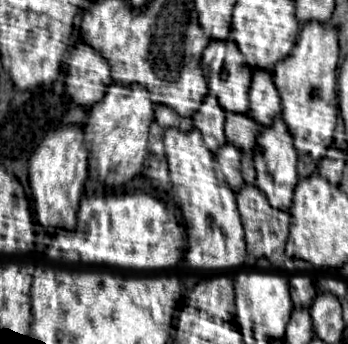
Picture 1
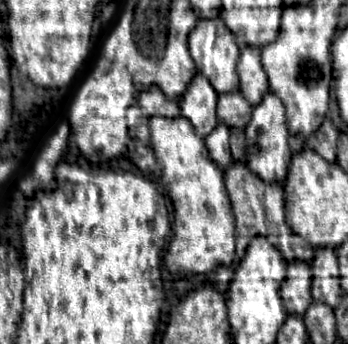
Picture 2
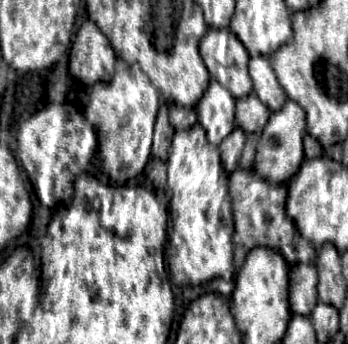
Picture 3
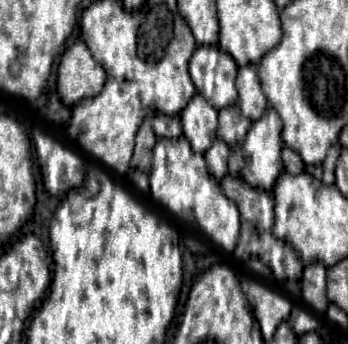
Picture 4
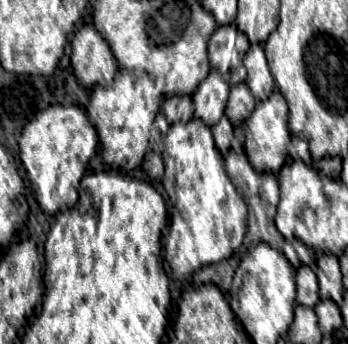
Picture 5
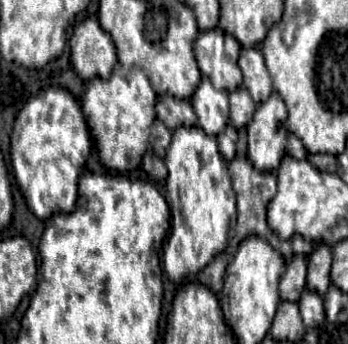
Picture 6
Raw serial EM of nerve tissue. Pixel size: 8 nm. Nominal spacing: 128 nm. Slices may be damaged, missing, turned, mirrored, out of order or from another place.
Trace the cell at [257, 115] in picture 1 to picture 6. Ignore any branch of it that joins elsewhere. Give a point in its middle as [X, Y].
[256, 81]

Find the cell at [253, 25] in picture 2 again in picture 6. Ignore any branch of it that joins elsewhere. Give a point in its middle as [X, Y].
[251, 6]

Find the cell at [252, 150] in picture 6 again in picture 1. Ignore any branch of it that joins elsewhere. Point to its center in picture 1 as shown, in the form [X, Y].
[276, 159]

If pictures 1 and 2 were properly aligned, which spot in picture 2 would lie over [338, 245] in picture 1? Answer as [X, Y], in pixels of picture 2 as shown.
[338, 223]

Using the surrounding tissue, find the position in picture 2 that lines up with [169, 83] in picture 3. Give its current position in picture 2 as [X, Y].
[148, 74]

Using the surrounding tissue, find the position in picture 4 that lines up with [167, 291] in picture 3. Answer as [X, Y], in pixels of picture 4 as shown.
[179, 264]

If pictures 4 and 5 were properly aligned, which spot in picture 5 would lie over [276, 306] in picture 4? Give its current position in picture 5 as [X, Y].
[272, 328]

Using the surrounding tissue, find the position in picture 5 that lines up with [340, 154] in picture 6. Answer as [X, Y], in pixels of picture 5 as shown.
[343, 162]

